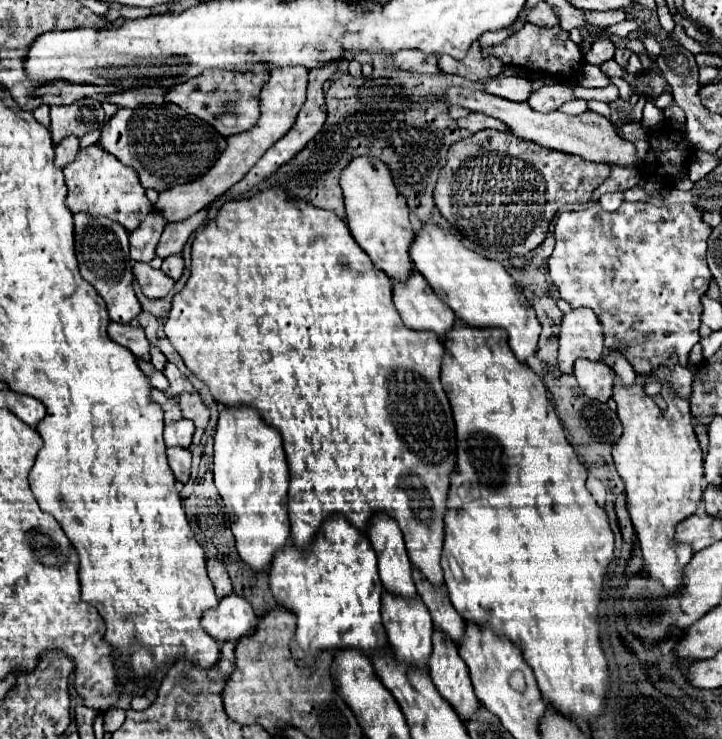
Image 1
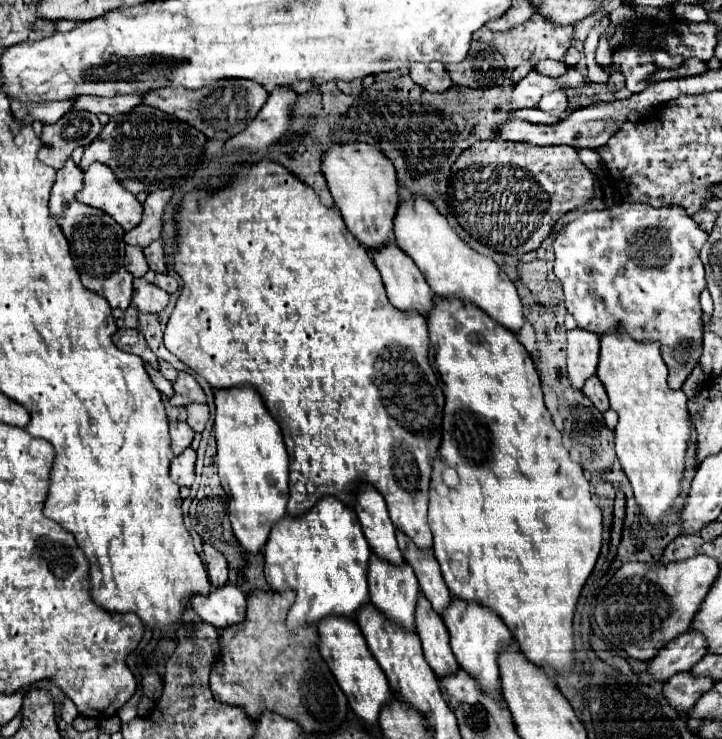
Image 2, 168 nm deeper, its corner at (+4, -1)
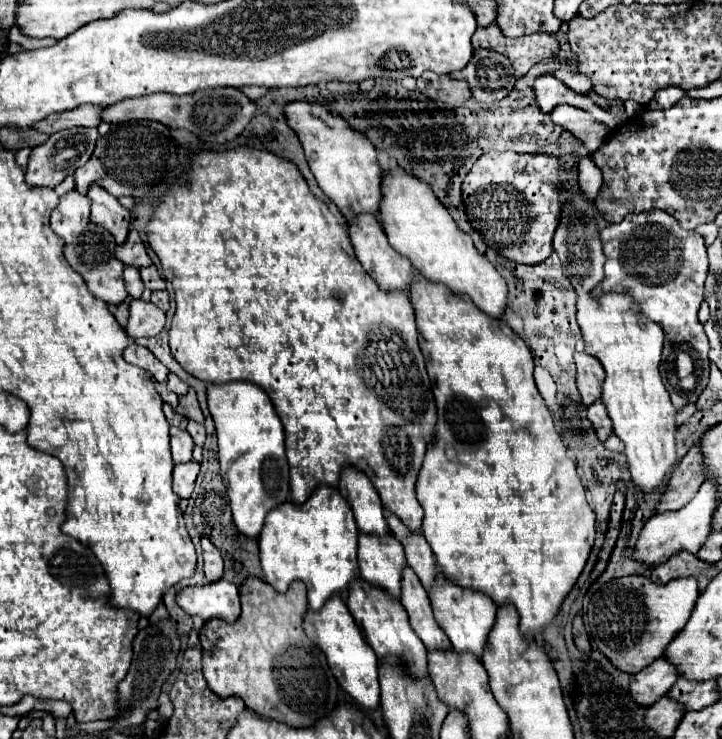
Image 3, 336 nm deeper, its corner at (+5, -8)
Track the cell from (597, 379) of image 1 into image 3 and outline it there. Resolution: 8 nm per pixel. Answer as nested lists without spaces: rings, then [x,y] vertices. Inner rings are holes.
[[[601,400],[589,406],[587,418],[591,420],[591,424],[593,424],[593,428],[595,428],[595,434],[597,434],[597,438],[599,438],[601,442],[605,442],[605,440],[613,434],[613,424],[611,424],[611,418],[607,416],[605,406],[603,406],[603,402],[601,402]]]

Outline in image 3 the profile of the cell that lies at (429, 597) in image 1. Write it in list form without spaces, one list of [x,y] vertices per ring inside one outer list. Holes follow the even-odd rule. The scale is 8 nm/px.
[[[385,510],[385,520],[389,524],[389,530],[399,538],[399,542],[405,548],[405,558],[407,564],[415,570],[415,574],[419,576],[421,584],[425,590],[431,588],[433,584],[433,576],[435,576],[435,556],[427,544],[427,540],[423,538],[423,534],[419,532],[411,532],[393,512]]]

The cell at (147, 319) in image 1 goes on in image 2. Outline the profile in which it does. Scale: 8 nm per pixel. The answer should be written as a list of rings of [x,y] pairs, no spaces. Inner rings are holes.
[[[130,305],[130,309],[126,309],[124,313],[116,311],[114,317],[116,317],[118,327],[134,327],[134,329],[138,327],[138,311],[134,305]]]

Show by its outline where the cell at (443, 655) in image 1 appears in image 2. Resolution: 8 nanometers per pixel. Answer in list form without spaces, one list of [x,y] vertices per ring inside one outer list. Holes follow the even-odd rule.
[[[420,593],[420,601],[416,607],[416,629],[418,637],[422,641],[424,657],[438,679],[452,675],[460,669],[458,661],[454,659],[454,653],[450,649],[448,629],[438,613],[428,605],[428,599]]]

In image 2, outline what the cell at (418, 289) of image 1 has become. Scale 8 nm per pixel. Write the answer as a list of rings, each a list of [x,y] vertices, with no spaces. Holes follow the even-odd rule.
[[[392,241],[392,245],[388,245],[388,249],[380,249],[380,253],[372,253],[372,259],[382,275],[386,293],[388,293],[388,301],[404,311],[404,313],[418,313],[418,315],[428,315],[434,307],[434,293],[430,289],[430,285],[426,283],[424,275],[420,273],[420,269],[414,265],[414,261],[398,249],[398,245]]]

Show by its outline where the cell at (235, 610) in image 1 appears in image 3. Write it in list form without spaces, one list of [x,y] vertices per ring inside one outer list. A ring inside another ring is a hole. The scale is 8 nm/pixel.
[[[225,578],[201,586],[181,588],[177,592],[177,604],[187,614],[201,616],[203,620],[221,618],[225,622],[233,622],[241,612],[237,586]]]

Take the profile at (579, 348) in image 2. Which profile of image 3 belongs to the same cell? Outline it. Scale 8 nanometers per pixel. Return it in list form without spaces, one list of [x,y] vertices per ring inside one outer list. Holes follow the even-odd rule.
[[[575,352],[577,364],[577,388],[581,392],[583,404],[591,406],[601,398],[601,384],[605,380],[605,370],[593,356],[585,352]]]

